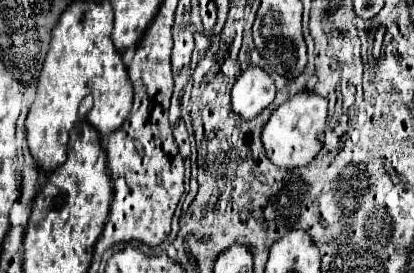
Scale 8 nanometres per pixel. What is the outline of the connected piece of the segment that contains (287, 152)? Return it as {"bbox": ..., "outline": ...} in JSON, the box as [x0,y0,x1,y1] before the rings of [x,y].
{"bbox":[263,92,327,168],"outline":[[[299,92],[285,100],[269,118],[263,128],[263,146],[267,158],[279,168],[301,168],[307,166],[323,148],[327,122],[327,100],[313,92]]]}

